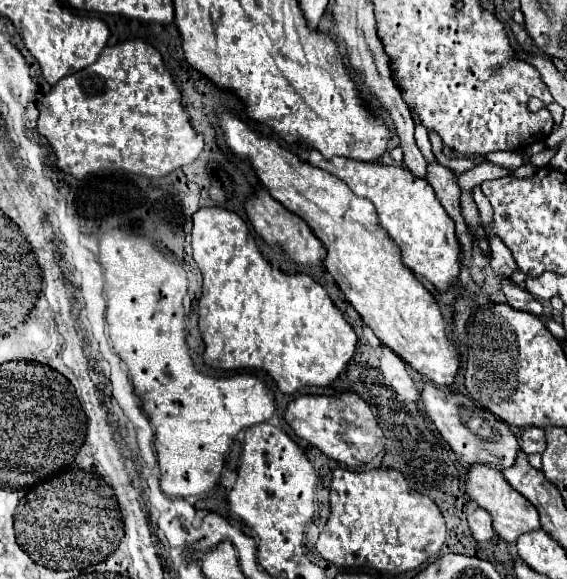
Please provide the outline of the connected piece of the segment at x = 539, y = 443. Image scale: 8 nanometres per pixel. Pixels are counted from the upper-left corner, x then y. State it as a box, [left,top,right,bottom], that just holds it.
[520,426,546,454]

